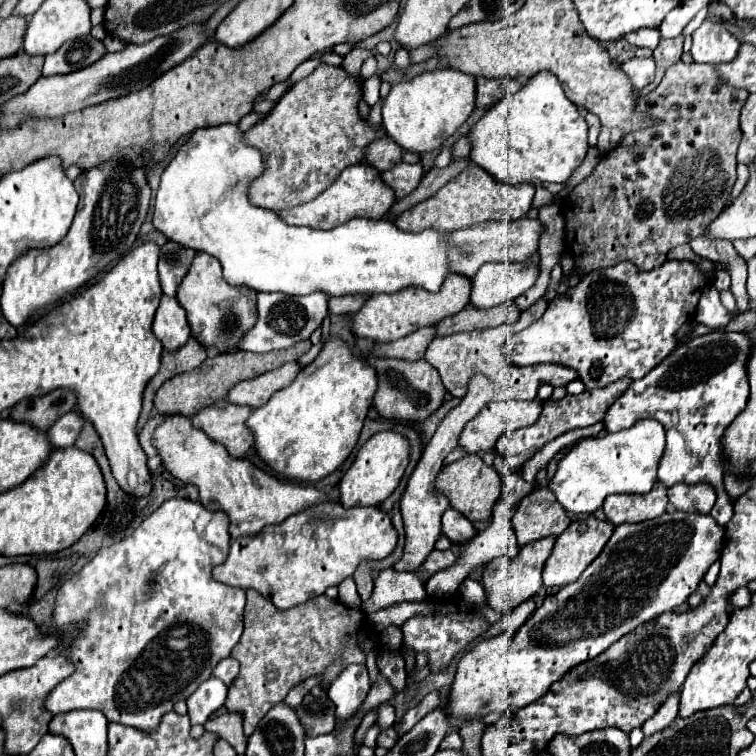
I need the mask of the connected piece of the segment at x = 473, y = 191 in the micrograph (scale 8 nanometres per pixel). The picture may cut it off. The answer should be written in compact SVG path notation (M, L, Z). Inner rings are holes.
M470 163L456 179L448 181L438 193L414 205L412 209L400 213L394 219L394 225L402 231L418 233L430 227L440 229L440 231L458 231L458 229L466 229L466 227L472 227L484 221L514 221L528 213L532 197L534 197L532 183L508 185L508 183L496 181L482 167Z

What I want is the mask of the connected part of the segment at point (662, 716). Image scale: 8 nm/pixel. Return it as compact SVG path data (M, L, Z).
M672 693L662 705L660 709L642 725L644 735L652 735L656 731L662 731L664 727L668 727L674 717L678 715L678 707L680 707L680 693Z

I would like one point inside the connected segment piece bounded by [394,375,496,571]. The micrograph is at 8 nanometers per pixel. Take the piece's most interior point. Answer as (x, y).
(422, 506)

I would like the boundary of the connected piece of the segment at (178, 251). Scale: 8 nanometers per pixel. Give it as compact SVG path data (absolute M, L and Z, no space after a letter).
M168 241L160 247L160 261L158 261L158 275L164 295L176 297L176 291L186 277L192 261L196 257L194 249L184 249L180 243Z

